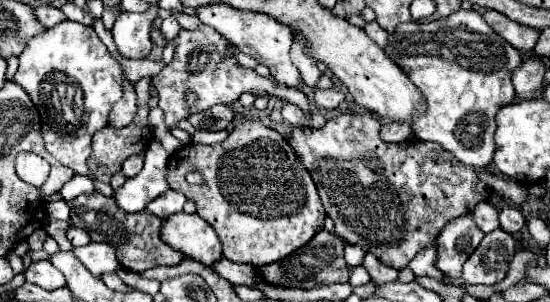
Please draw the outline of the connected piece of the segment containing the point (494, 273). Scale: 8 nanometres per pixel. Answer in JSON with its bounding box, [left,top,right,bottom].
[462,227,514,285]

